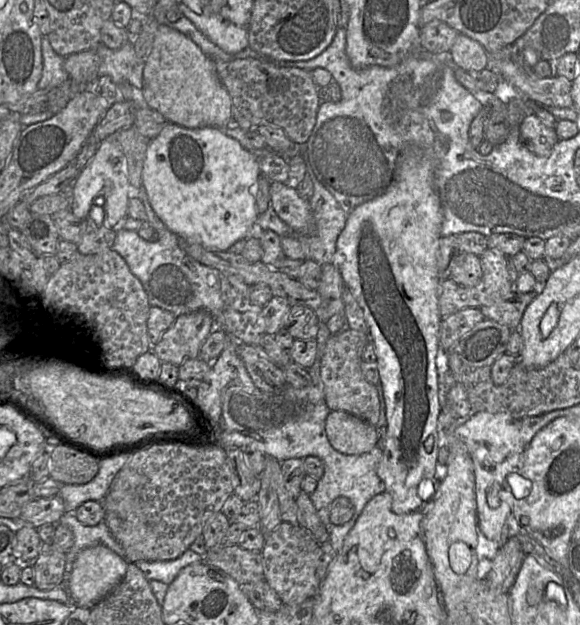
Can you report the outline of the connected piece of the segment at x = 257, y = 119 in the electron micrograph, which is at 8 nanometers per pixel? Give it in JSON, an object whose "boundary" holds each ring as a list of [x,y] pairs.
{"boundary":[[[239,58],[231,61],[213,60],[218,76],[228,91],[232,101],[232,120],[244,131],[256,129],[263,124],[273,124],[282,128],[295,144],[305,144],[316,123],[316,116],[320,105],[317,94],[319,87],[313,81],[311,71],[281,67],[266,60],[256,58]]]}

